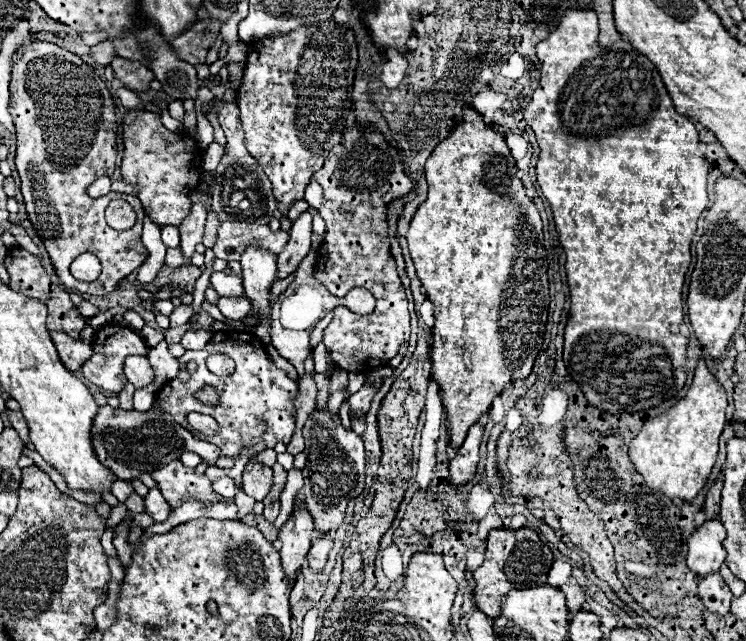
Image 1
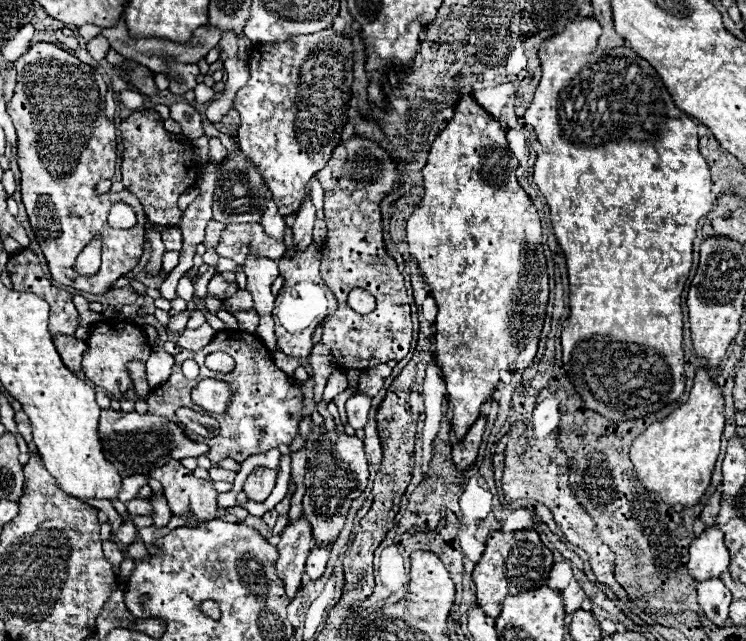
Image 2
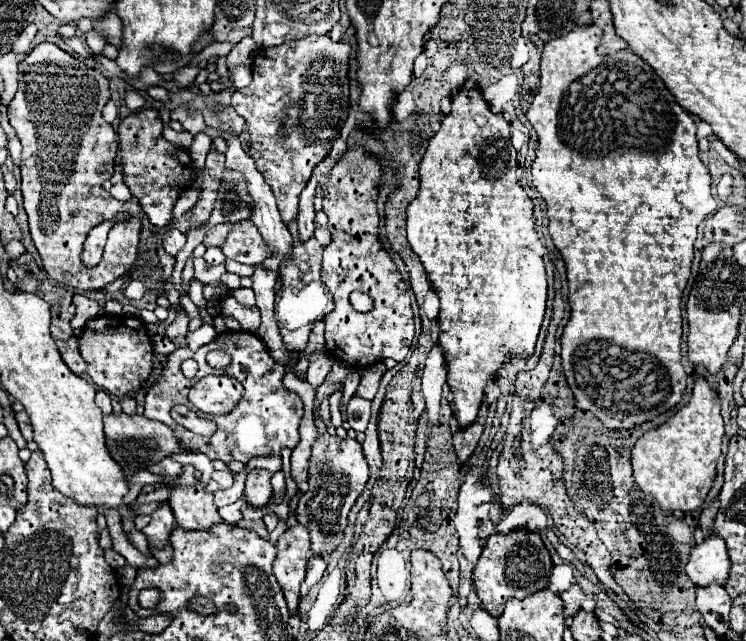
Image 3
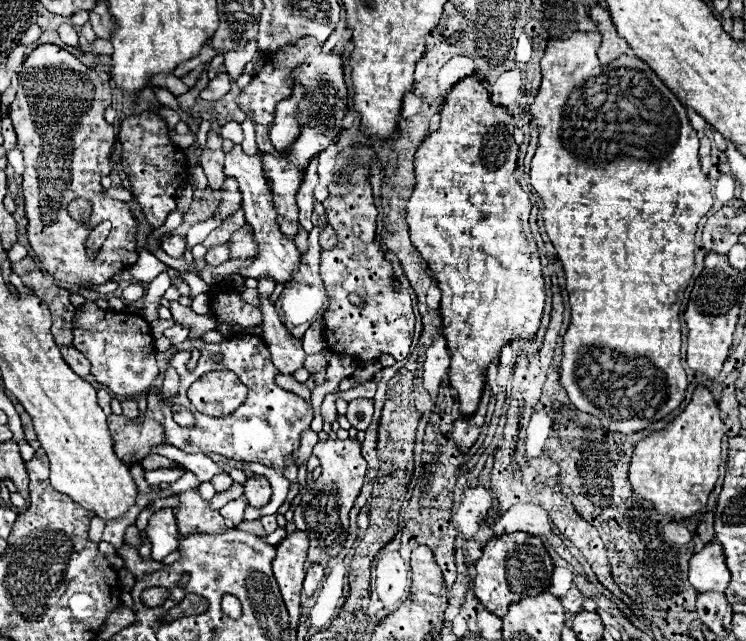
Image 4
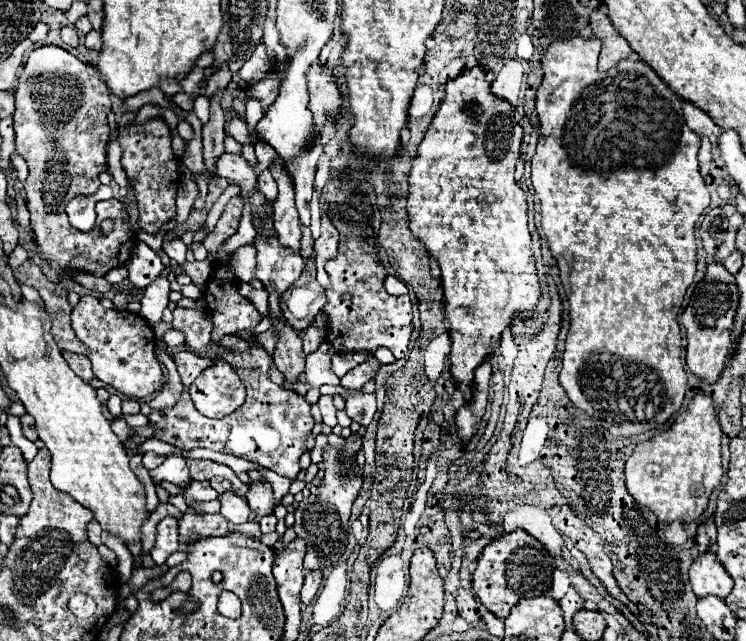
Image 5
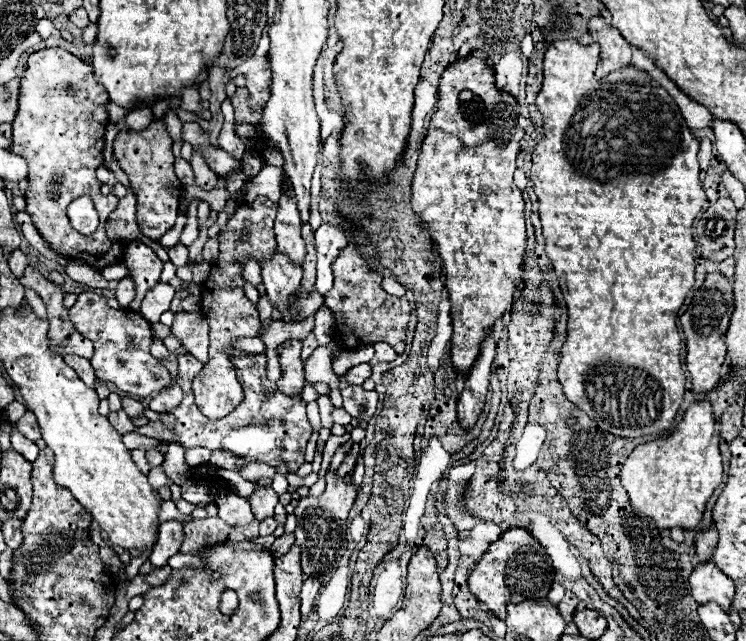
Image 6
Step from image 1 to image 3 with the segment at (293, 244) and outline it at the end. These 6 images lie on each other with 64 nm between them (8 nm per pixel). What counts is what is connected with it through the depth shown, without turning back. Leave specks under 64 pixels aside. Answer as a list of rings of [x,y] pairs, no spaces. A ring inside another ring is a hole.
[[[316,176],[310,178],[310,184],[306,184],[304,192],[300,194],[300,212],[298,212],[298,218],[296,218],[296,224],[298,224],[298,234],[300,234],[300,240],[306,242],[312,232],[314,232],[314,190],[318,186],[318,180]]]

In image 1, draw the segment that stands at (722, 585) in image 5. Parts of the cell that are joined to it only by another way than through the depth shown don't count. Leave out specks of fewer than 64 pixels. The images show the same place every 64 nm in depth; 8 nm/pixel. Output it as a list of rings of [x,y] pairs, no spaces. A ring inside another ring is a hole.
[[[720,518],[706,520],[700,528],[696,528],[688,536],[688,568],[700,576],[716,572],[726,560],[726,552],[722,548],[724,538],[726,530],[720,524]]]

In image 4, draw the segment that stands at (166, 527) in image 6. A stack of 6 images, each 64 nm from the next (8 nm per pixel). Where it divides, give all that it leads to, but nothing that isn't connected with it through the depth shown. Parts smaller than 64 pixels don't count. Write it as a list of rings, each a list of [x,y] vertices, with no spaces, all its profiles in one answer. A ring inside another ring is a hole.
[[[172,508],[158,510],[150,516],[146,534],[148,540],[152,542],[154,560],[162,560],[170,552],[178,550],[178,528],[176,528],[176,518],[172,514]]]

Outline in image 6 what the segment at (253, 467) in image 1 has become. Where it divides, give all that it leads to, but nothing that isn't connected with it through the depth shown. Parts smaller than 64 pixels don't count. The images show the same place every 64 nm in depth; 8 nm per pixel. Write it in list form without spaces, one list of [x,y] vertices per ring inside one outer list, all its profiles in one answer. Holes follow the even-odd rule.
[[[256,486],[256,490],[248,496],[252,512],[256,520],[264,520],[274,516],[274,506],[278,504],[278,494],[270,486]]]

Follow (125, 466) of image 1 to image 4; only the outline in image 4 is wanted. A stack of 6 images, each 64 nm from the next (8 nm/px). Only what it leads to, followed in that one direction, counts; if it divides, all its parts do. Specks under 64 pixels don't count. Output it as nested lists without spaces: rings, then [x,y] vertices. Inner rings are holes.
[[[110,414],[108,428],[112,432],[114,452],[128,468],[154,454],[154,446],[166,444],[164,426],[148,418],[144,422],[136,422],[126,416]]]

